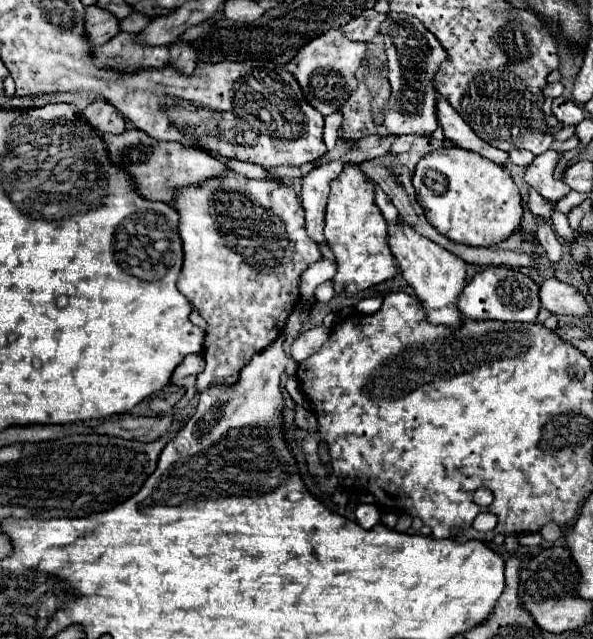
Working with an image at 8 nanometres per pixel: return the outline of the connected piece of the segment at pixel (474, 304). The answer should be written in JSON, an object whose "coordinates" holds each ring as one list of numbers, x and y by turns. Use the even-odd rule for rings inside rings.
{"coordinates":[[489,267,477,273,461,291,459,311,463,313,465,319,475,319,475,321,535,321,537,313,541,309,539,305,539,285,529,279,527,275,505,269,505,267]]}

